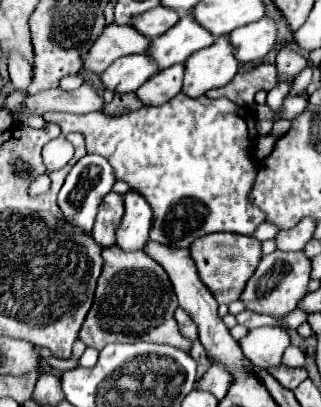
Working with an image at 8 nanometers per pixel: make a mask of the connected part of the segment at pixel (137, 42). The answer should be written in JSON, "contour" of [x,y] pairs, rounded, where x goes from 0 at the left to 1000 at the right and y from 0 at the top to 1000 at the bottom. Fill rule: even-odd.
{"contour":[[[361,54],[336,59],[280,113],[280,123],[249,138],[255,172],[312,182],[324,167],[336,167],[336,157],[380,138],[442,133],[449,118],[461,118],[461,103],[467,98],[455,88],[436,88],[436,79],[424,79],[411,64],[374,64]]]}

